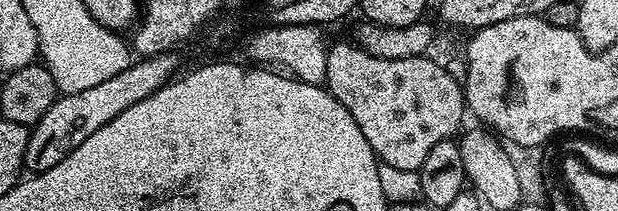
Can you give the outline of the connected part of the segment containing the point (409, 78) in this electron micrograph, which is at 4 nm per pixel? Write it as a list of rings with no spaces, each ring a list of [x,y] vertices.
[[[350,40],[338,42],[334,47],[331,45],[327,49],[326,58],[325,89],[330,91],[333,98],[340,100],[340,104],[348,108],[352,120],[360,124],[360,132],[364,132],[364,140],[372,144],[379,163],[418,171],[428,157],[428,152],[432,152],[436,144],[449,142],[459,133],[462,110],[464,114],[464,90],[459,79],[450,76],[441,61],[433,62],[433,57],[430,56],[408,60],[380,60],[376,56],[368,56],[368,52],[364,52]]]

